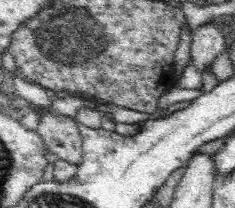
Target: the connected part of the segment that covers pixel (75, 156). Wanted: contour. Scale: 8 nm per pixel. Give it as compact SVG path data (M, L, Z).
M41 110L40 119L37 133L44 141L47 152L52 152L57 155L58 159L78 166L81 162L80 154L82 150L80 148L82 135L79 128L77 128L77 122L69 116L57 115L55 112L51 112L51 110Z

